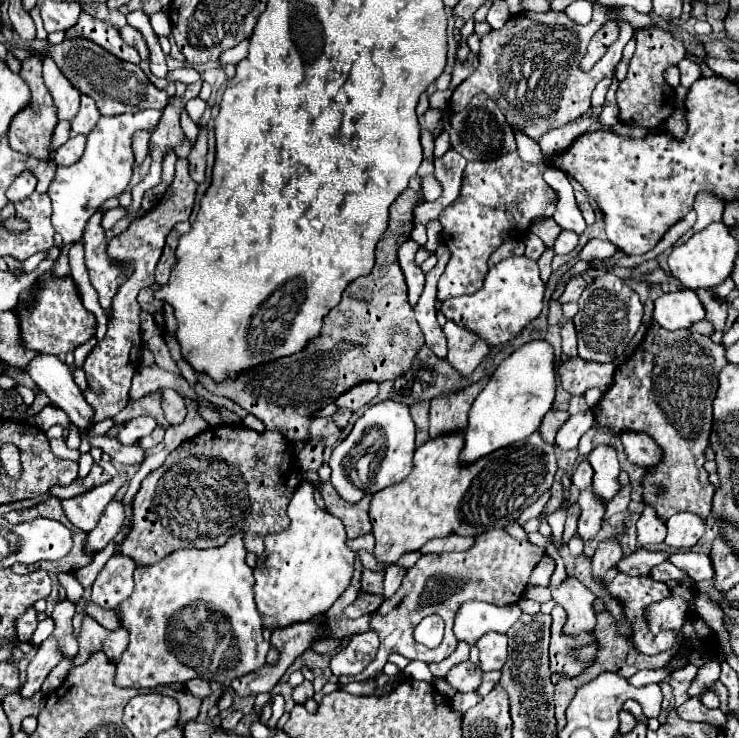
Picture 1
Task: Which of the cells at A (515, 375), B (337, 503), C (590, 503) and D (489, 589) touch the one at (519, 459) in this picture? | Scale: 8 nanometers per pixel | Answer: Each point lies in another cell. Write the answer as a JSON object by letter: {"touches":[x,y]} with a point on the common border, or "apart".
{"A":{"touches":[489,452]},"B":{"touches":[368,515]},"C":"apart","D":{"touches":[488,530]}}

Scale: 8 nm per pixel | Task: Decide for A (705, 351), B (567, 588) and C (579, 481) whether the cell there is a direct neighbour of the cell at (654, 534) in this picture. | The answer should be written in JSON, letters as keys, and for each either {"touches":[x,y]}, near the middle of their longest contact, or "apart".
{"A":{"touches":[656,512]},"B":"apart","C":"apart"}

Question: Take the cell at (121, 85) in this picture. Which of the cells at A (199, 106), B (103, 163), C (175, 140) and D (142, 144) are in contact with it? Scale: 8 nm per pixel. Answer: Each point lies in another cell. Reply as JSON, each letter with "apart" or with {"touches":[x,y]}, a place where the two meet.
{"A":"apart","B":{"touches":[132,112]},"C":{"touches":[166,105]},"D":"apart"}

